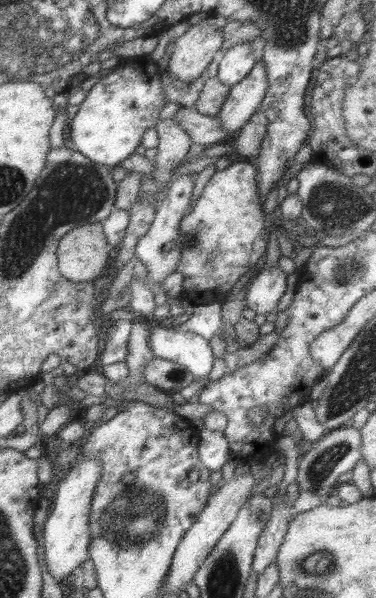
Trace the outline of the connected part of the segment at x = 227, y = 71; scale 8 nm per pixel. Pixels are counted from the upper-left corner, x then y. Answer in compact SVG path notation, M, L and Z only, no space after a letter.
M251 41L238 42L219 54L216 77L222 83L233 86L247 76L256 63L255 57L251 51Z

